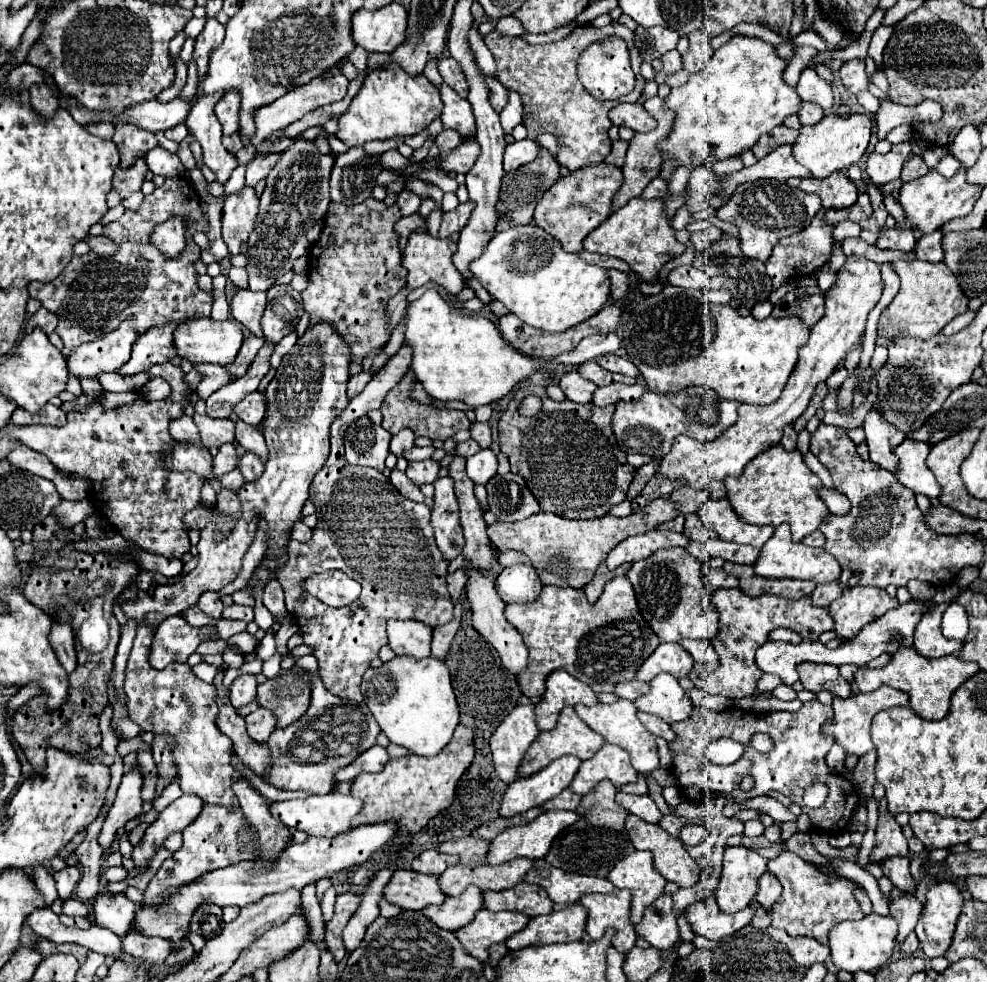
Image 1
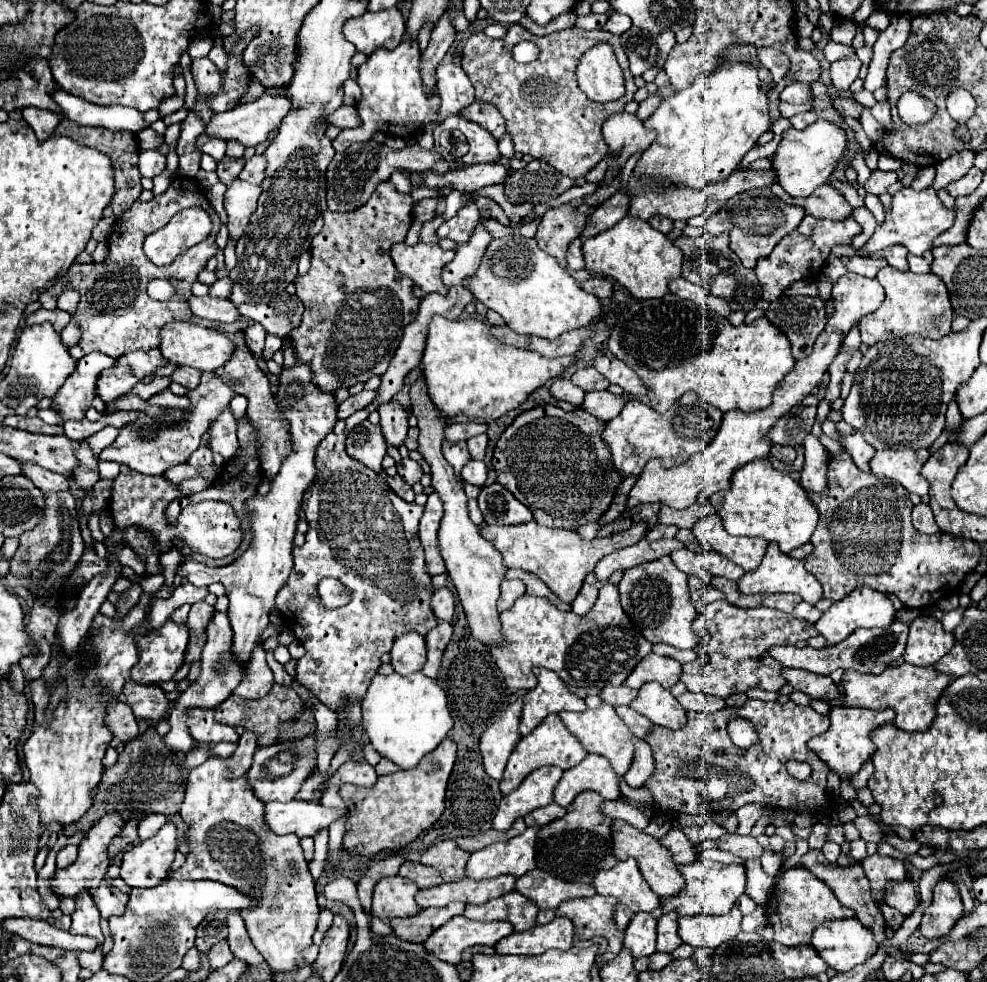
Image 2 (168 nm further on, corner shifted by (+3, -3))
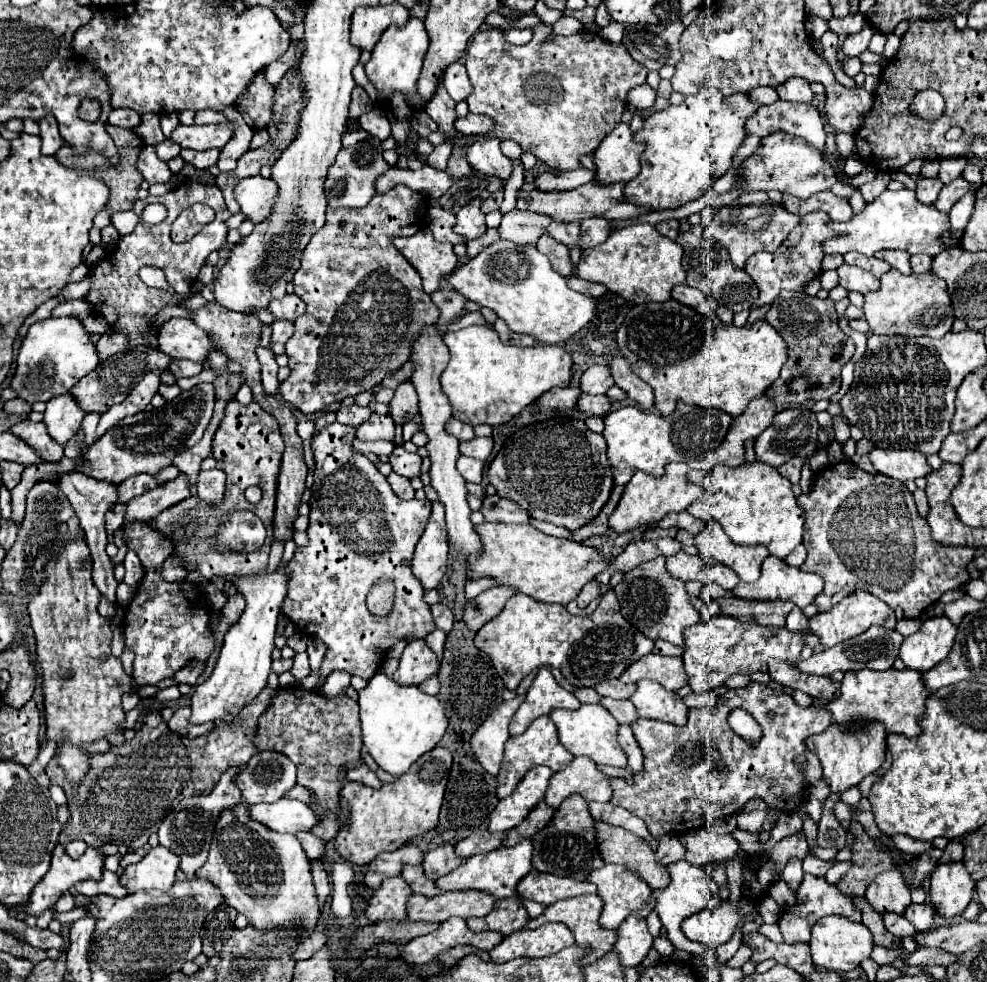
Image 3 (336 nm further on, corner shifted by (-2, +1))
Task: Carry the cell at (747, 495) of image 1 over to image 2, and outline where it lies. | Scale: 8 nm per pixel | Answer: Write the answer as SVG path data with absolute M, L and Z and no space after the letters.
M765 458L753 460L753 464L745 464L745 468L733 472L731 488L711 496L707 502L717 510L731 536L761 536L767 542L777 542L785 554L809 542L819 520L819 512L809 502L801 484L789 474L775 470Z

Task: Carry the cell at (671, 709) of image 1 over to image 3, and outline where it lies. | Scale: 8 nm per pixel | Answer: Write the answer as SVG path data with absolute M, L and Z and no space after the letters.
M640 680L638 690L630 700L642 718L662 720L676 726L684 726L688 720L688 708L682 698L676 692L662 688L658 682Z

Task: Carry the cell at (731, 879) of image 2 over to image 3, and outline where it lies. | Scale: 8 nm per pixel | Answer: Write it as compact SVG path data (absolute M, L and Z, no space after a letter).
M680 860L680 862L672 862L668 864L668 872L672 876L670 884L664 888L664 890L654 890L652 892L652 898L656 900L656 912L666 928L666 934L668 938L672 940L672 944L677 949L682 949L693 955L703 956L708 948L700 943L689 941L681 930L682 920L704 910L704 908L716 908L722 904L722 898L720 898L720 884L716 884L712 880L710 874L704 872L702 866L694 866L694 864L688 864L686 860Z

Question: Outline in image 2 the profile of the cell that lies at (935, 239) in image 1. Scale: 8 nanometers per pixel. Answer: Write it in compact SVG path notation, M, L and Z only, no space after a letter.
M927 252L927 254L923 254L923 256L913 256L913 254L909 254L907 260L909 260L909 270L911 270L911 272L917 272L917 274L931 272L931 260L933 260L931 252Z

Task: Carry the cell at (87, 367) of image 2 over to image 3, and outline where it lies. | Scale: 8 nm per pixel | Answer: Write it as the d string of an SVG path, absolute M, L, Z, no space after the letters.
M66 392L48 402L48 408L44 412L44 424L48 426L48 432L54 440L66 444L80 428L86 412L80 408L76 398Z

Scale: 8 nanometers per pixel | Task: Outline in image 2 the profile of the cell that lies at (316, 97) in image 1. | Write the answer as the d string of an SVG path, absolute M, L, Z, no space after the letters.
M263 94L261 100L255 100L251 104L239 104L229 112L221 112L221 114L213 114L211 122L205 128L207 136L219 138L219 140L237 140L243 146L257 146L261 142L267 140L267 134L277 128L281 124L281 120L285 118L285 114L289 112L289 98L287 96L269 96Z

